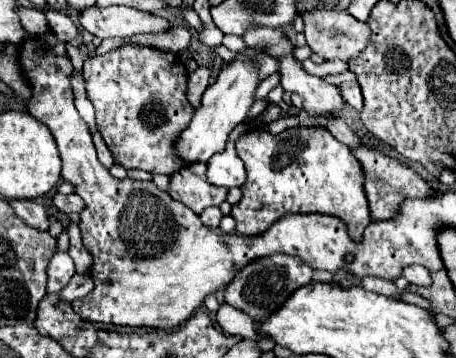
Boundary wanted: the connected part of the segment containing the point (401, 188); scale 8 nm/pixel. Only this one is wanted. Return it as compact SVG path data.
M365 144L359 148L351 150L353 156L361 162L363 174L365 174L365 196L369 200L369 214L373 220L389 220L389 216L397 216L397 208L401 208L401 204L407 198L421 198L425 200L425 196L433 196L433 188L427 180L423 180L417 172L413 172L407 164L389 158L385 154L381 154L379 150L367 148Z

